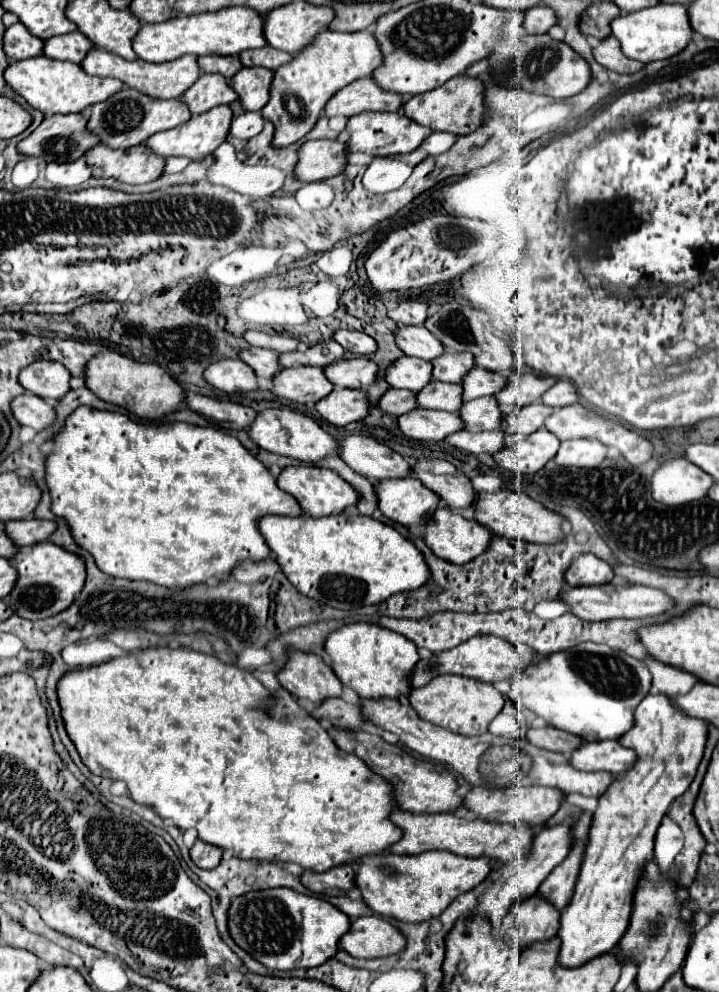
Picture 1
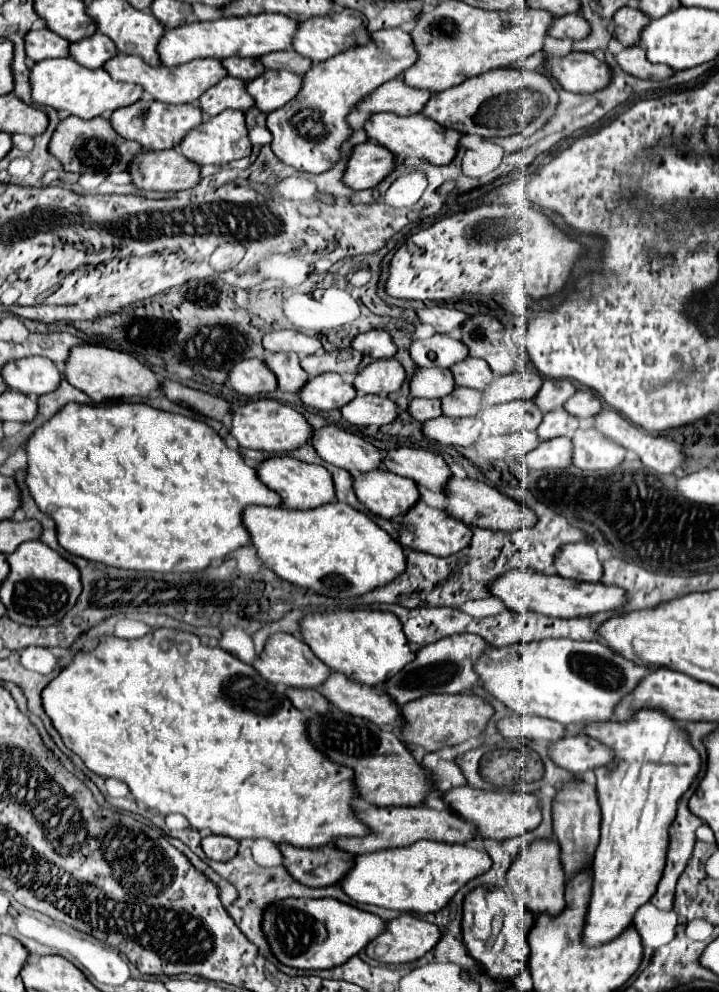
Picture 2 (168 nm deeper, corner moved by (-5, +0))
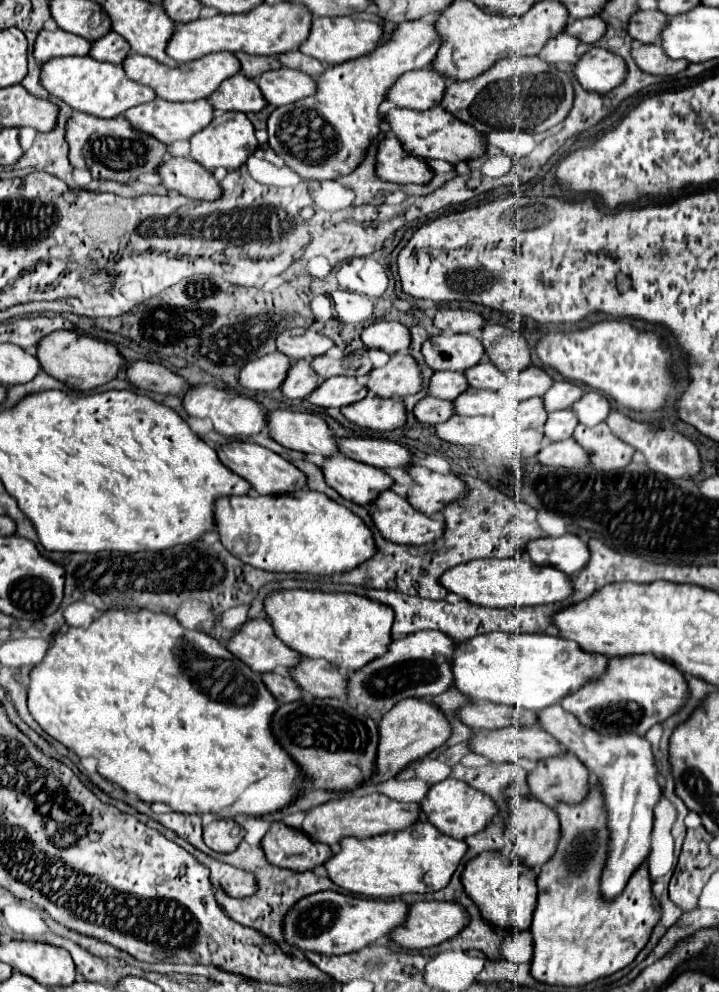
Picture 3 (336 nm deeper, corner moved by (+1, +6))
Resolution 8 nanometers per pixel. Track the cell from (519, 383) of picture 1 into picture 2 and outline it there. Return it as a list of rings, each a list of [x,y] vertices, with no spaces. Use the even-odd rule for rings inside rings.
[[[544,380],[534,402],[546,414],[550,410],[562,408],[566,398],[574,396],[574,392],[576,392],[576,386],[570,380]]]

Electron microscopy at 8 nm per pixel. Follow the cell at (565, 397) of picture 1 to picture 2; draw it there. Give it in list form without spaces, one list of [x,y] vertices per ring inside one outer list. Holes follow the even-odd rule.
[[[578,390],[578,394],[574,394],[564,404],[564,408],[572,416],[579,418],[580,426],[578,426],[578,430],[586,430],[586,428],[592,428],[590,426],[590,420],[594,418],[594,414],[598,414],[598,410],[602,410],[602,402],[600,402],[598,394],[588,392],[588,390]]]

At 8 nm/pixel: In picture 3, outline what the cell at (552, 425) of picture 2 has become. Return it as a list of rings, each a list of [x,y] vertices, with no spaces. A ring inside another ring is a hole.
[[[566,408],[566,410],[556,410],[548,414],[548,420],[544,424],[544,436],[552,442],[556,440],[566,440],[572,436],[576,428],[576,416]]]

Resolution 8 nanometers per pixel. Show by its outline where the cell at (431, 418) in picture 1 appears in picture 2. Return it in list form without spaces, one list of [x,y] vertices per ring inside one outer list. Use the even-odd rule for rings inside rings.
[[[438,416],[430,422],[424,422],[424,436],[436,440],[446,446],[472,446],[482,430],[482,422],[478,418],[448,418]]]

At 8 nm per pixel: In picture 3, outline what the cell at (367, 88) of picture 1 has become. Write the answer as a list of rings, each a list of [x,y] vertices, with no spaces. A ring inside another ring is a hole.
[[[432,68],[412,70],[402,74],[388,90],[386,100],[394,102],[400,108],[410,110],[428,110],[440,104],[446,88],[446,78],[442,78]]]

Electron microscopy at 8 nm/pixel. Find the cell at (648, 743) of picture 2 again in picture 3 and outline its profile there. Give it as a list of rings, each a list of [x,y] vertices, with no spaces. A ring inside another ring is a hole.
[[[556,704],[556,708],[544,708],[544,712],[538,712],[540,716],[540,726],[550,732],[552,736],[556,736],[556,740],[560,740],[560,744],[564,744],[570,752],[574,752],[580,762],[588,768],[590,776],[598,780],[598,788],[604,796],[604,810],[606,810],[606,828],[608,828],[608,858],[606,864],[602,868],[602,876],[600,876],[600,894],[604,900],[614,900],[616,896],[622,894],[622,890],[626,888],[630,876],[648,860],[650,856],[650,838],[652,838],[652,826],[654,826],[654,808],[662,798],[662,786],[658,782],[658,768],[656,768],[656,758],[652,754],[652,746],[650,742],[634,732],[628,734],[600,734],[584,724],[578,722],[578,718],[564,710],[560,704]]]

